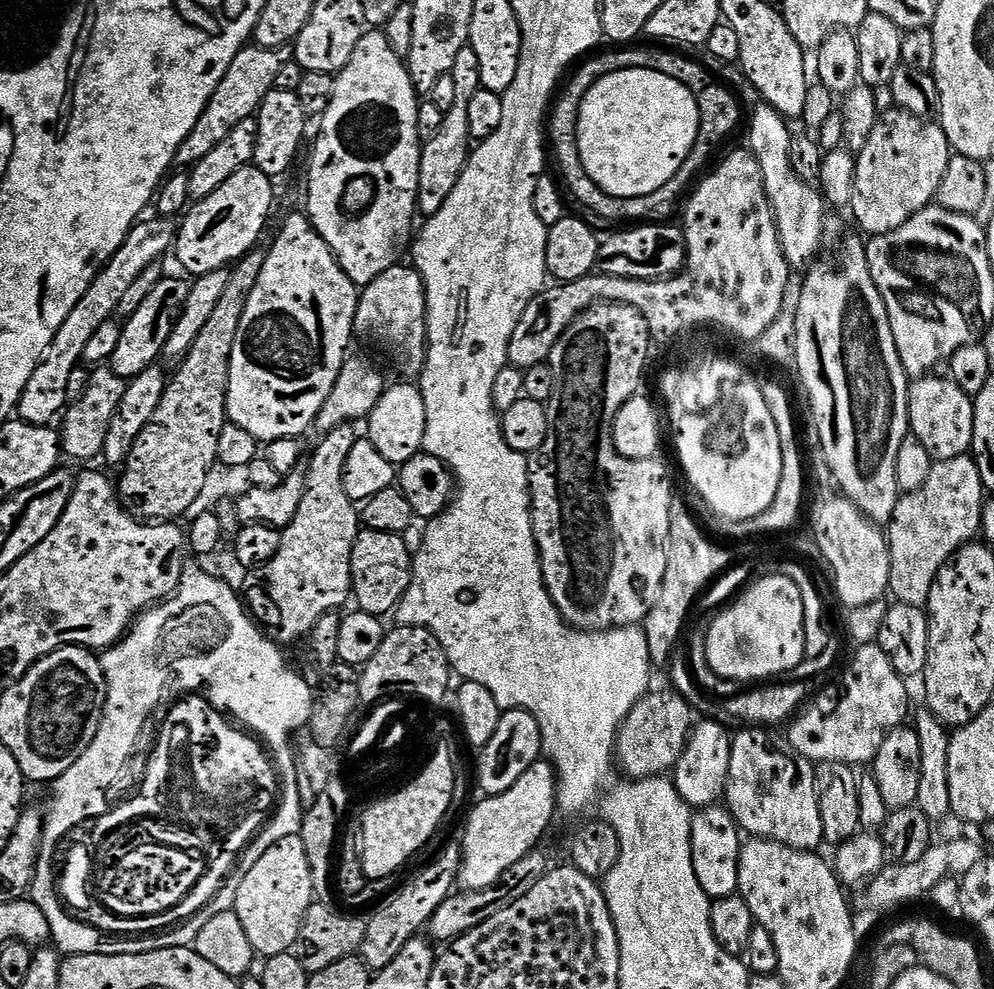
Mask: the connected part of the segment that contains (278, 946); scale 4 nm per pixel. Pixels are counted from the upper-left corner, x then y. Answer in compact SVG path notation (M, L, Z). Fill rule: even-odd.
M297 834L282 838L270 846L254 866L244 868L243 873L234 911L238 914L238 922L242 924L246 938L250 940L253 953L263 958L291 953L296 947L308 908L314 903L314 875L307 861L302 836Z

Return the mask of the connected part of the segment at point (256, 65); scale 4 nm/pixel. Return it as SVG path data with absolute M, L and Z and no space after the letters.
M245 46L230 62L230 70L226 70L226 78L218 82L218 90L214 90L214 98L206 106L206 110L200 119L198 129L198 140L200 136L200 156L210 154L216 146L222 146L226 138L238 126L251 121L257 115L266 98L275 89L275 78L282 65L281 53L271 48L257 48L255 46Z

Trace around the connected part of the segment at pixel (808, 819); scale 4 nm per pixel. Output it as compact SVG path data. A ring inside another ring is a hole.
M742 730L735 733L730 754L729 772L726 789L726 808L743 831L752 836L761 836L764 840L773 840L776 844L785 844L788 848L821 847L822 814L818 814L816 797L816 778L811 767L797 762L791 755L783 756L775 752L768 744L763 744L764 732L760 730Z

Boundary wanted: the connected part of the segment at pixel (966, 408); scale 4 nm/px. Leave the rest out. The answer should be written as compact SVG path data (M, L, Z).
M936 374L911 381L908 388L908 424L912 427L911 435L931 454L933 461L950 460L965 455L971 449L974 438L974 400L966 395L950 378L939 380Z

